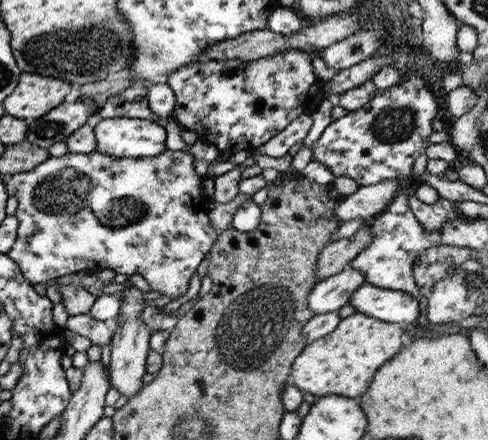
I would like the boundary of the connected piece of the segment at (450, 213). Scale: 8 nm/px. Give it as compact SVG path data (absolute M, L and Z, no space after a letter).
M416 195L409 196L409 206L418 223L422 224L422 228L430 234L440 230L446 223L472 220L472 218L462 215L460 203L446 200L440 196L434 204L426 204L426 202L418 200Z

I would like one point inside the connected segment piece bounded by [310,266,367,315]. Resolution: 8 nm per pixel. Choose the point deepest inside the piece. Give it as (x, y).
(330, 294)

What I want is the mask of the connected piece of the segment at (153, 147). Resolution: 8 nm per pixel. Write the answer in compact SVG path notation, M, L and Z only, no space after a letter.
M116 117L99 119L93 122L93 132L96 136L96 152L108 153L110 156L130 158L152 158L162 155L166 148L167 132L163 122L135 117Z

